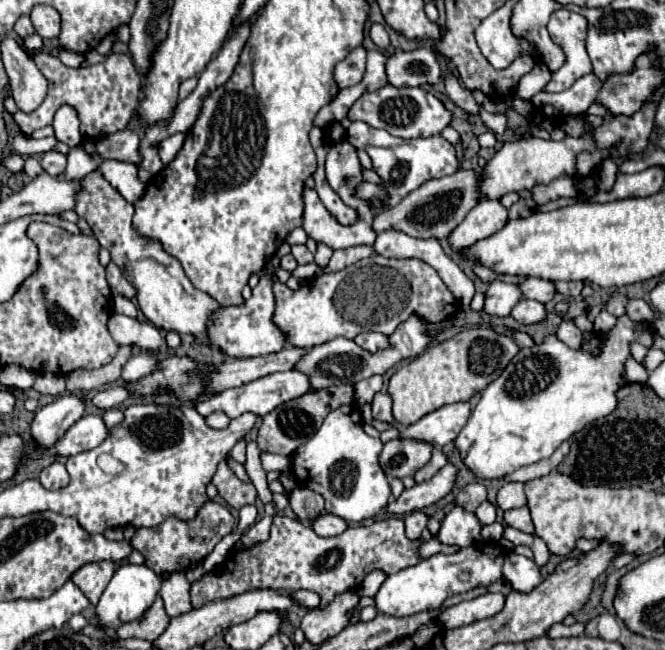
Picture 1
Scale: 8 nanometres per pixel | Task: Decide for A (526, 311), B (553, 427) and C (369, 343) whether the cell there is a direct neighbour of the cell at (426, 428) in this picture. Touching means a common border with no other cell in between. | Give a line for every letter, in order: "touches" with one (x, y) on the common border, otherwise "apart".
A: apart
B: touches (463, 426)
C: apart

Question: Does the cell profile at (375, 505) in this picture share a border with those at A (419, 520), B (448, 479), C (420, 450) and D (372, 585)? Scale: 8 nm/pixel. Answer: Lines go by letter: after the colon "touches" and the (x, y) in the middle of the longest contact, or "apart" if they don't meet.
A: apart
B: touches (386, 503)
C: touches (380, 465)
D: apart

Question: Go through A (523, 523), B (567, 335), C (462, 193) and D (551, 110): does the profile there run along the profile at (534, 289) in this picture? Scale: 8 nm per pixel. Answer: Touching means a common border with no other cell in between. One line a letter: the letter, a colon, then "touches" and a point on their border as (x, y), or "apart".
A: apart
B: apart
C: apart
D: apart

